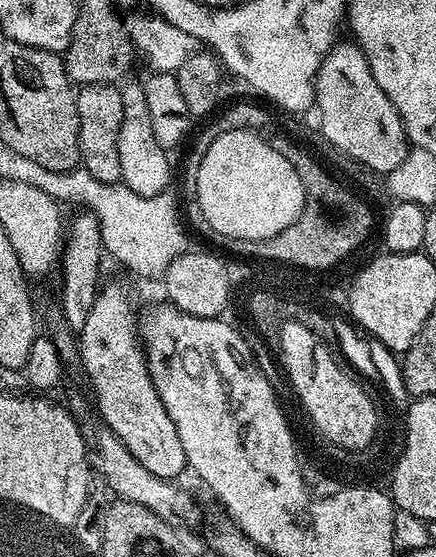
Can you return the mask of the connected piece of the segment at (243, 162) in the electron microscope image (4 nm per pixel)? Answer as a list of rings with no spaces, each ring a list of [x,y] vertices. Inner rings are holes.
[[[249,130],[225,132],[217,136],[206,149],[202,151],[203,159],[197,163],[196,180],[193,185],[197,208],[209,220],[209,224],[217,232],[229,237],[265,238],[277,236],[283,229],[289,228],[302,214],[306,203],[305,188],[301,179],[294,171],[293,164],[289,164],[271,147],[270,141],[258,133]]]

